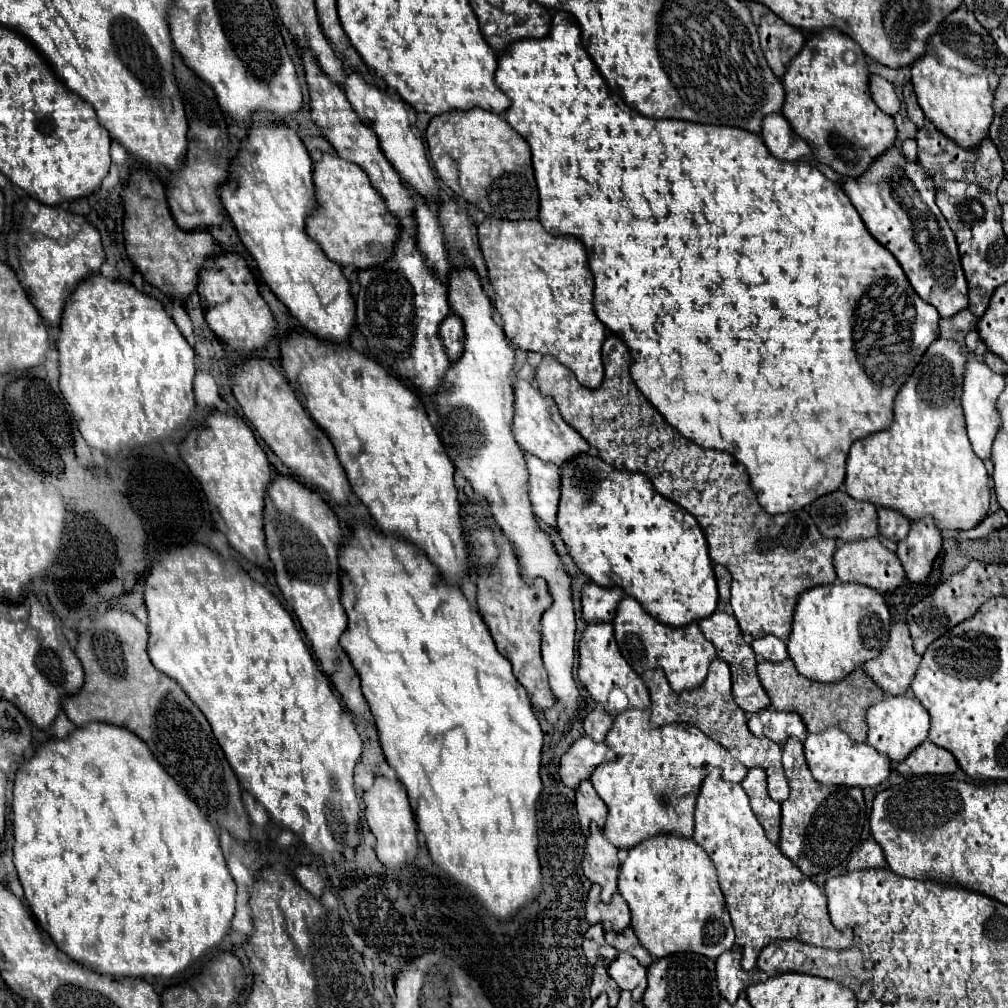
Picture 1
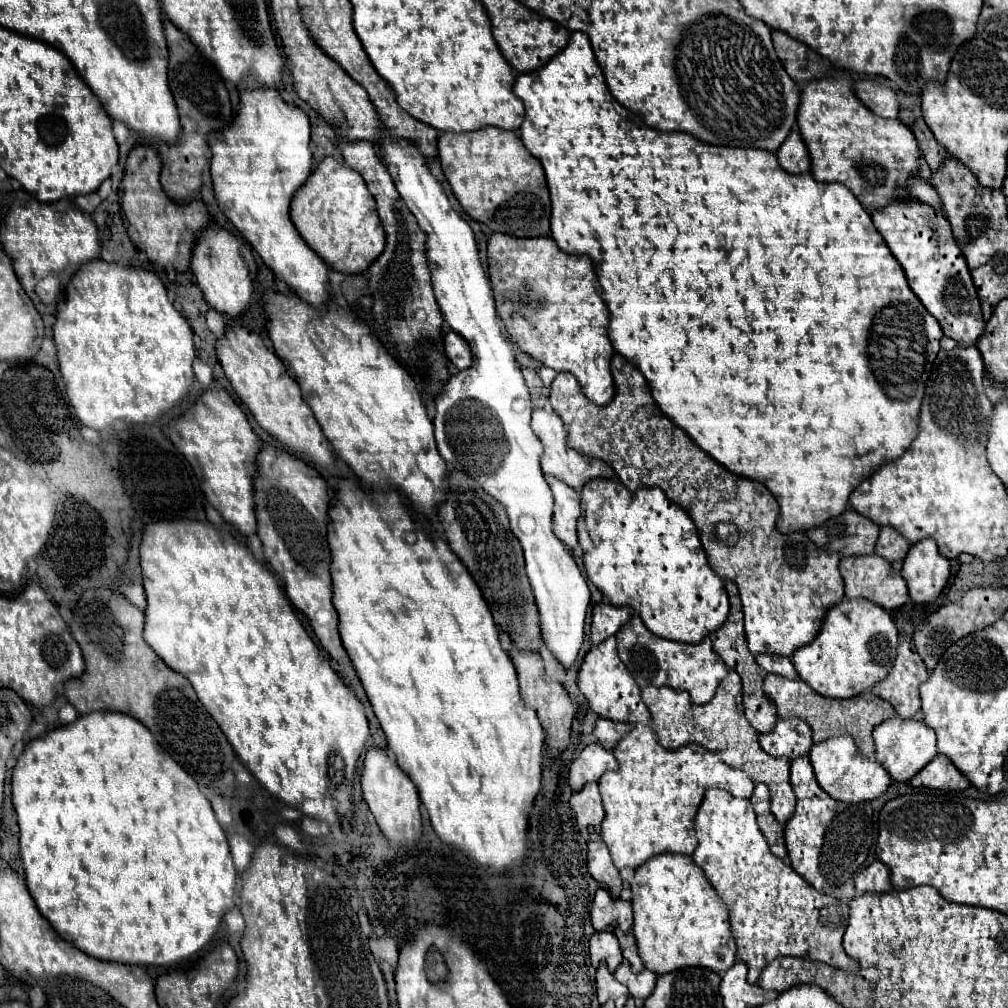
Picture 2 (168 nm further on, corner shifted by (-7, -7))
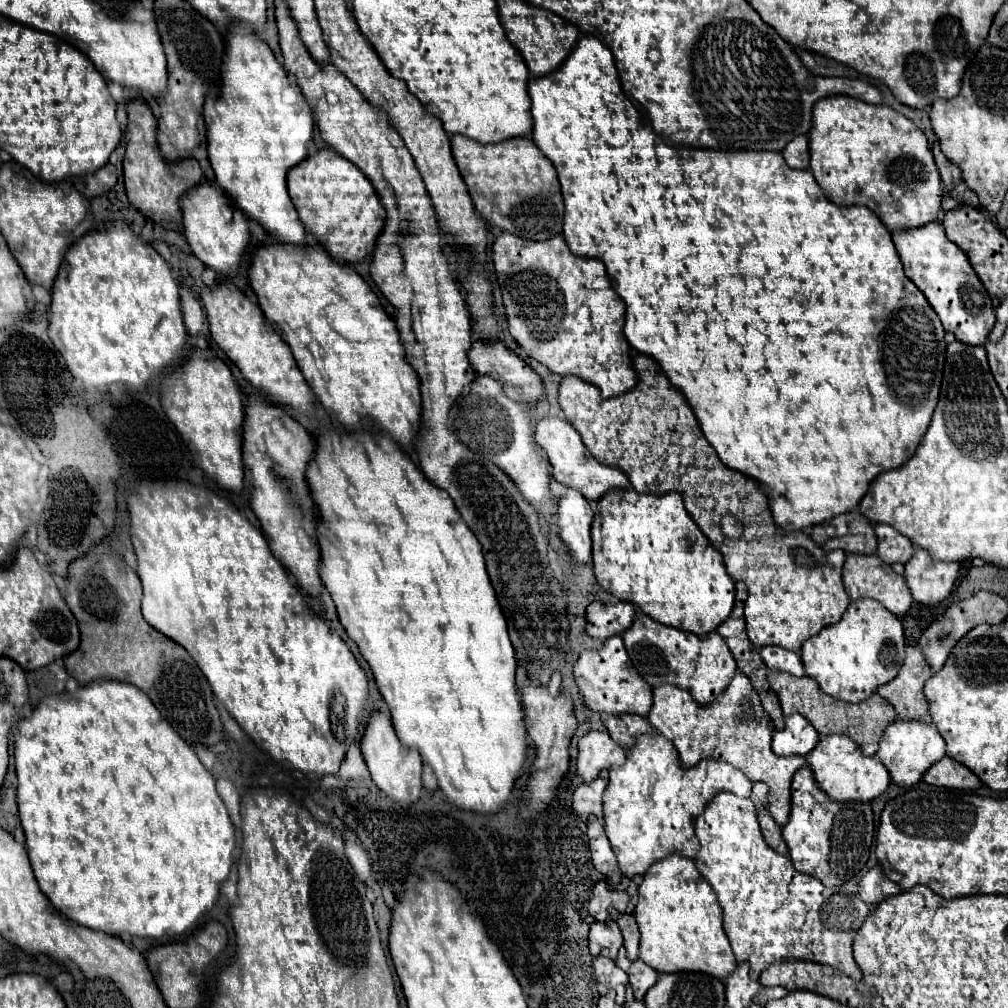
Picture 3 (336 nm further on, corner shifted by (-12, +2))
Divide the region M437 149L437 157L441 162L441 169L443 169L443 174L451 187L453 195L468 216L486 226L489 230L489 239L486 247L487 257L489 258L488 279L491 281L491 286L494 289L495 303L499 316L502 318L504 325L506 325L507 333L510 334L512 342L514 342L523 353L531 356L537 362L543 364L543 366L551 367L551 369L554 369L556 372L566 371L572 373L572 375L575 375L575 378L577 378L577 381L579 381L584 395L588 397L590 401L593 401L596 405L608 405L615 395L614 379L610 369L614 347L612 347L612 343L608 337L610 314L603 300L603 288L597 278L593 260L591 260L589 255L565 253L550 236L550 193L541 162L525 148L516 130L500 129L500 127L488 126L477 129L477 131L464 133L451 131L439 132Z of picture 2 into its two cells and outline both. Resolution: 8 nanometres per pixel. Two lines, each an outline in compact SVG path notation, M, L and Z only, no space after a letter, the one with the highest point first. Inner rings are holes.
M488 126L464 133L439 132L437 149L441 169L453 195L465 213L486 226L489 233L499 232L521 238L550 236L551 202L545 172L541 162L525 148L516 130Z
M489 233L487 241L488 279L494 289L496 307L512 342L543 366L575 375L586 397L596 405L608 405L615 395L610 369L614 347L608 337L610 314L603 300L603 288L587 254L562 251L551 236L515 237Z

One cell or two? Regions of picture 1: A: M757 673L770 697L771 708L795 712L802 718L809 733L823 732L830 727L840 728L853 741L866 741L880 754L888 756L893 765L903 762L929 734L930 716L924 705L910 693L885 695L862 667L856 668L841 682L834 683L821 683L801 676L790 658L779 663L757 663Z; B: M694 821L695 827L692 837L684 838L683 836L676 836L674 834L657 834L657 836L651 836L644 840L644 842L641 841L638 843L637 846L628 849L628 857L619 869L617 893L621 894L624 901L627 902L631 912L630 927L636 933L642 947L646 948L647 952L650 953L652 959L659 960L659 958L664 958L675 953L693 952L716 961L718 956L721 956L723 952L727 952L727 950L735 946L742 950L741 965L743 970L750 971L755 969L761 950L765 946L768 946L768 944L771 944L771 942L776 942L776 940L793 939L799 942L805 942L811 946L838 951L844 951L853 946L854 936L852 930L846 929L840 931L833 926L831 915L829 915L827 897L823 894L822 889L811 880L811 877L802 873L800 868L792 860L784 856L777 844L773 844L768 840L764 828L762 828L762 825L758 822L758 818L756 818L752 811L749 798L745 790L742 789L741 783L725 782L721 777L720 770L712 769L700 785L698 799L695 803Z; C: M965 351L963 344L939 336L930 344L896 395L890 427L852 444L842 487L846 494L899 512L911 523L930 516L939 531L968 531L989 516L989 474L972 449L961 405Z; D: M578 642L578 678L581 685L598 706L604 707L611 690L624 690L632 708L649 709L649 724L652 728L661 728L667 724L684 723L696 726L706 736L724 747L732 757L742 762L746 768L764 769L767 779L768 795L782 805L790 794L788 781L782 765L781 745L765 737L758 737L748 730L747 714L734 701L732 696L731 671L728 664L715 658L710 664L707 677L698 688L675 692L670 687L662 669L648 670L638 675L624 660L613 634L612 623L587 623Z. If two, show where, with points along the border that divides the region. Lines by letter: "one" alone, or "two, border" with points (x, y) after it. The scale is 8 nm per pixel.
A: two, border (885, 695), (866, 711), (865, 740)
B: two, border (691, 839), (707, 854), (715, 870), (734, 931), (734, 945)
C: one
D: two, border (641, 675), (641, 679), (649, 694), (649, 708)

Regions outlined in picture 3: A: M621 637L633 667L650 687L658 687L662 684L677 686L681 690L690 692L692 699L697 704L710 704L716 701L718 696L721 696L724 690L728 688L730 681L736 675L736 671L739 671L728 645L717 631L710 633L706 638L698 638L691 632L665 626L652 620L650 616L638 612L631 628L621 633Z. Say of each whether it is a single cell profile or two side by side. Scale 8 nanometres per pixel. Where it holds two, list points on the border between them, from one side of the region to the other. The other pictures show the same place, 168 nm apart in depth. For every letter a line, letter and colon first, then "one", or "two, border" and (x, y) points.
A: one

